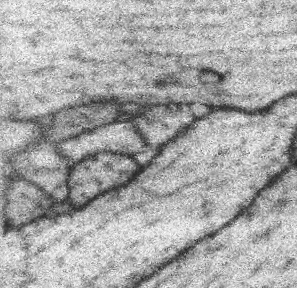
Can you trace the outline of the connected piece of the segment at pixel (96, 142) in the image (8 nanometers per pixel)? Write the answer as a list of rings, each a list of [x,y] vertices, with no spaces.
[[[126,118],[95,127],[79,136],[63,140],[58,145],[72,166],[96,152],[111,151],[133,156],[149,149],[140,130]]]

